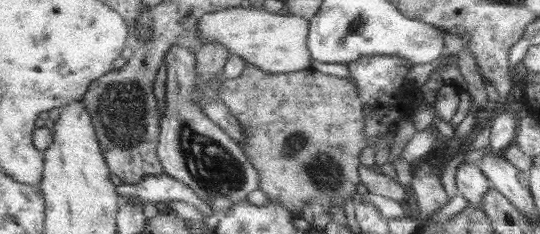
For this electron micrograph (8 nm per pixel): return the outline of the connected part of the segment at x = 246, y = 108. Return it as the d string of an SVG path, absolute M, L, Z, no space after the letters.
M248 64L240 77L224 79L221 83L220 97L242 124L245 142L240 146L244 150L246 157L249 157L249 162L258 169L258 174L260 174L259 189L269 196L270 201L285 205L286 209L293 213L301 212L306 203L313 202L321 205L323 210L330 214L333 205L344 207L344 201L351 199L350 197L358 191L358 183L361 183L361 175L359 174L361 153L365 151L369 143L365 133L363 133L365 131L364 107L362 106L364 101L359 93L359 87L352 79L327 75L312 67L303 69L301 72L270 73L262 71L257 65Z

